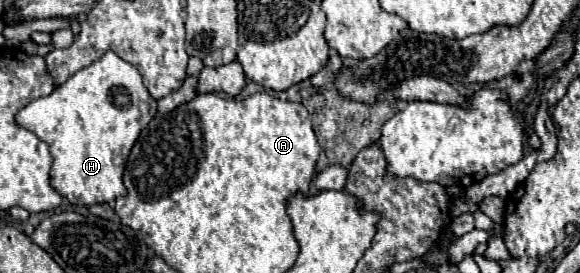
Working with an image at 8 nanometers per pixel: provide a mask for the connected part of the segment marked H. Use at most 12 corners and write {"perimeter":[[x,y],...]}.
{"perimeter":[[108,51],[16,123],[50,145],[72,205],[126,195],[154,119],[134,65]]}

